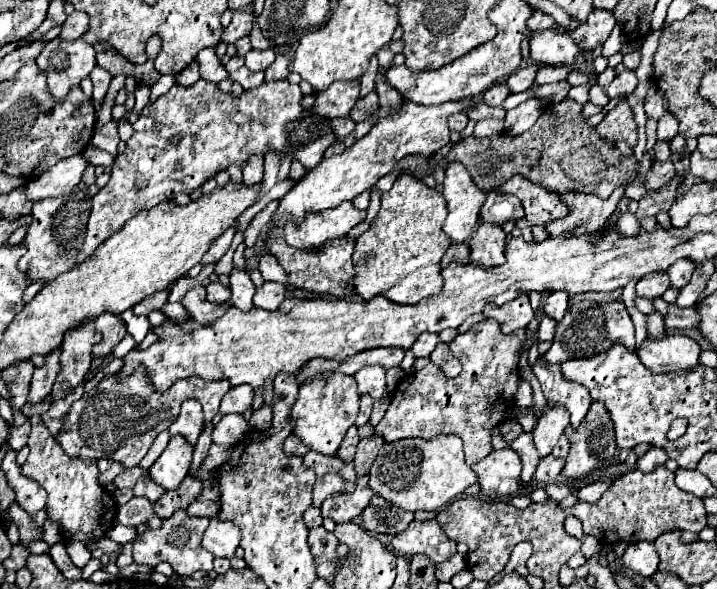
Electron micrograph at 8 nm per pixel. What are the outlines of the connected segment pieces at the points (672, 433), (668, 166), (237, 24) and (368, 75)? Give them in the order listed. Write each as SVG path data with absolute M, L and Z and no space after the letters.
M678 418L674 420L667 433L667 438L672 441L678 439L686 432L687 425L688 422L685 418Z
M670 160L666 162L654 162L652 168L648 170L644 178L644 188L646 190L658 190L662 184L674 178L674 164Z
M246 8L246 10L234 12L230 26L228 26L228 28L224 30L224 34L222 34L222 42L224 42L224 44L234 44L238 38L248 36L250 30L252 30L252 24L254 24L252 8L250 8L250 10Z
M372 56L372 62L370 66L366 68L364 76L360 78L360 96L366 96L374 90L374 78L376 78L376 72L378 72L378 58Z

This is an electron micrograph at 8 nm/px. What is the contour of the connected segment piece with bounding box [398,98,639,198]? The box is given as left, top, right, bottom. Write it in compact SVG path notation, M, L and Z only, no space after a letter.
M566 98L558 104L546 104L542 116L524 134L510 136L504 132L482 140L468 136L458 142L442 162L434 166L428 166L428 158L410 156L400 160L398 168L410 170L416 176L424 178L426 174L432 174L434 168L446 168L448 162L456 160L466 166L474 184L482 192L496 190L512 176L520 174L554 194L584 192L608 198L612 190L616 190L618 186L626 186L636 178L639 162L634 156L624 156L614 144L602 140L596 132L596 126L590 126L586 120L588 118L582 116L582 104Z

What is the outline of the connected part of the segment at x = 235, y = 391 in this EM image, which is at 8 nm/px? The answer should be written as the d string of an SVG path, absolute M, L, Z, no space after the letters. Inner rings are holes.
M250 384L234 386L224 394L222 404L220 404L220 412L222 414L232 414L232 412L242 414L252 404L252 398L254 398L254 388Z

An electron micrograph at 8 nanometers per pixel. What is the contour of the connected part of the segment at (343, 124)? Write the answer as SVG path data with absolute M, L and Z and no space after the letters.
M344 116L344 118L334 118L334 120L330 120L330 126L332 126L332 130L334 130L334 134L338 136L338 138L344 138L346 134L350 134L352 130L354 130L354 122L348 118L348 116Z

